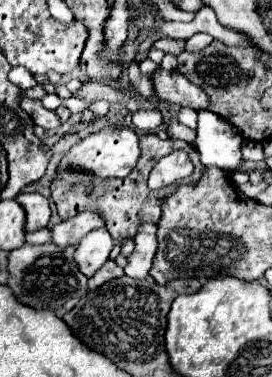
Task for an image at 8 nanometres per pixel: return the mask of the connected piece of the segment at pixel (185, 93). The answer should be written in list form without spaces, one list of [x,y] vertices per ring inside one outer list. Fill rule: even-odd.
[[[157,69],[153,73],[153,81],[155,81],[155,93],[159,95],[161,101],[179,107],[189,107],[195,111],[209,109],[207,93],[201,87],[193,85],[187,77],[181,77],[181,73]]]

